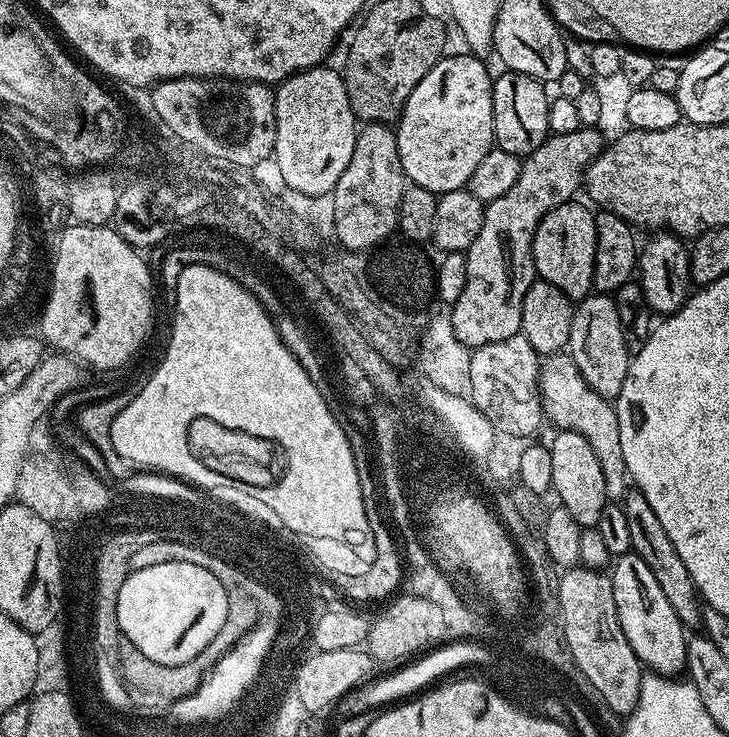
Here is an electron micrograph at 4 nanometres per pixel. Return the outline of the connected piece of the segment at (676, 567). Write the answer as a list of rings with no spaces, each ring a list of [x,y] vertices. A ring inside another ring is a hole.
[[[635,490],[624,495],[622,507],[630,529],[632,551],[638,554],[638,558],[642,558],[642,562],[646,562],[646,566],[650,566],[662,594],[666,594],[666,602],[670,602],[670,607],[673,608],[674,614],[678,614],[685,629],[699,629],[702,624],[702,604],[698,599],[696,583],[690,578],[690,570],[686,570],[678,550],[674,550],[674,542],[670,542],[662,522],[658,522],[658,514],[654,514],[650,502],[646,502],[643,494]]]

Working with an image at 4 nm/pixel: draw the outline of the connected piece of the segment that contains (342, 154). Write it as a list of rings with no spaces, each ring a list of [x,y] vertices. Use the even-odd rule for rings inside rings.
[[[329,66],[308,68],[281,80],[276,94],[275,171],[285,178],[286,186],[303,196],[327,197],[335,188],[342,170],[350,166],[358,121],[346,94],[344,77]]]

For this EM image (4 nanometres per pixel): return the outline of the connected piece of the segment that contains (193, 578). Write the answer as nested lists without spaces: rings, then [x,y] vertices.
[[[192,558],[164,560],[161,564],[148,564],[137,572],[129,571],[117,593],[117,618],[123,634],[146,658],[161,667],[180,667],[202,655],[226,622],[226,616],[227,598],[222,583],[210,571],[196,565]]]

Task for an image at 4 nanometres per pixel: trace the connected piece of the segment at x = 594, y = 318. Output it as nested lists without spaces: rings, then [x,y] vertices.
[[[589,294],[573,307],[566,352],[572,357],[574,366],[578,366],[578,374],[586,378],[590,390],[615,401],[626,382],[630,353],[622,330],[622,318],[618,318],[618,306],[611,295]]]

